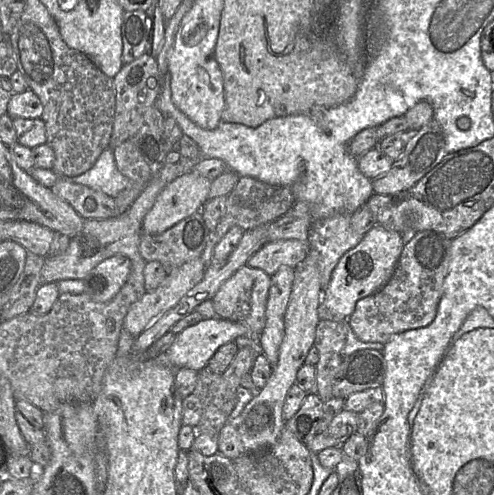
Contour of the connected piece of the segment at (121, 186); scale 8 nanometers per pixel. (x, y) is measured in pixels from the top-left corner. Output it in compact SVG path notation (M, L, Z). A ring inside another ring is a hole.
M110 147L102 151L88 171L79 176L67 177L67 179L113 198L117 197L129 184L129 180L117 169L114 150Z

